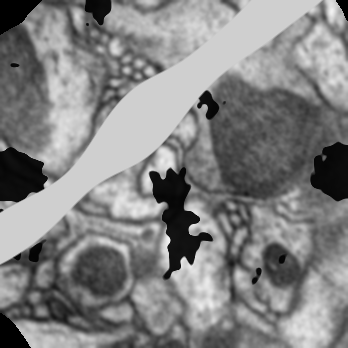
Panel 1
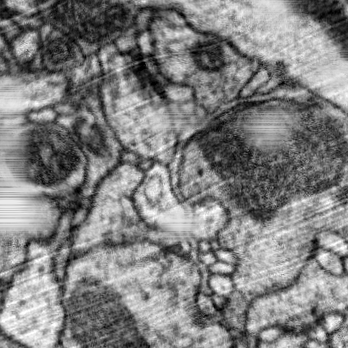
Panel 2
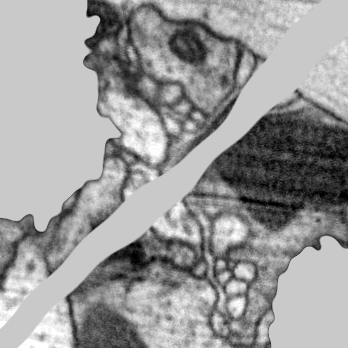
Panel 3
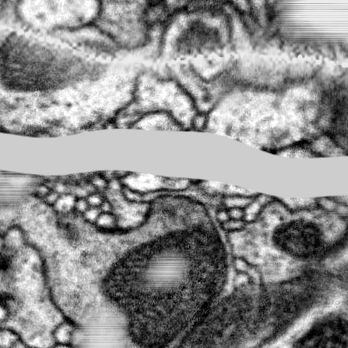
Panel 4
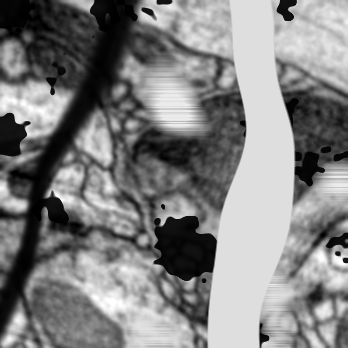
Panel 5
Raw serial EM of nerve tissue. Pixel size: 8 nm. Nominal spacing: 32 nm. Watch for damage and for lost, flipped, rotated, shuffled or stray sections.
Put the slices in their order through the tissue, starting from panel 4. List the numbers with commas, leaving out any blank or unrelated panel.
4, 1, 2, 3, 5

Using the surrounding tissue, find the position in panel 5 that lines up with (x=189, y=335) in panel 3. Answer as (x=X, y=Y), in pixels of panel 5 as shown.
(x=140, y=300)

